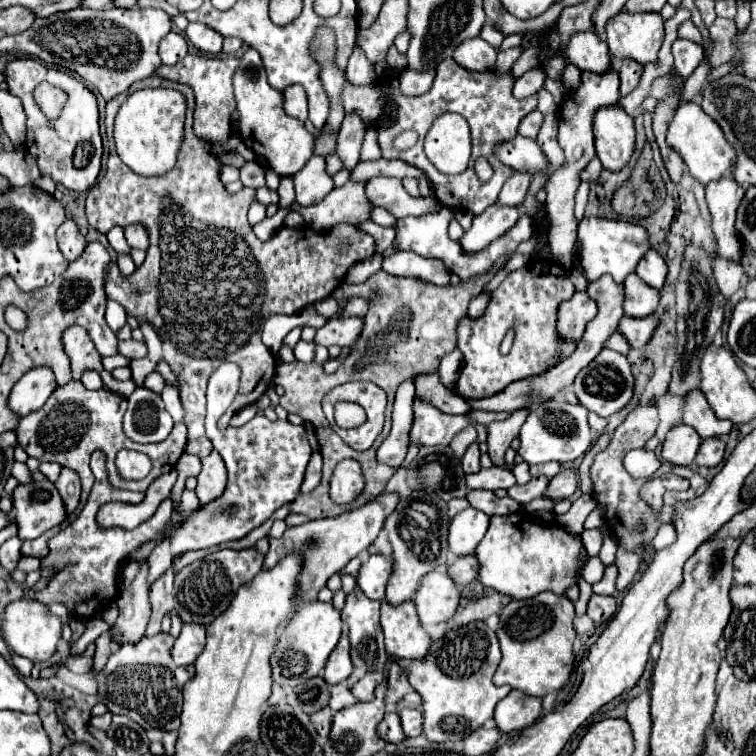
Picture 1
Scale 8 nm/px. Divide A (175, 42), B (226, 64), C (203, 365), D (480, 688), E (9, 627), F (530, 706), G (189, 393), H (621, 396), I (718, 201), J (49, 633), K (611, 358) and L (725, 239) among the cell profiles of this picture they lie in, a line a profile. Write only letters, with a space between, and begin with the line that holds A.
A
B
C G
D
E J
F
H K
I L

